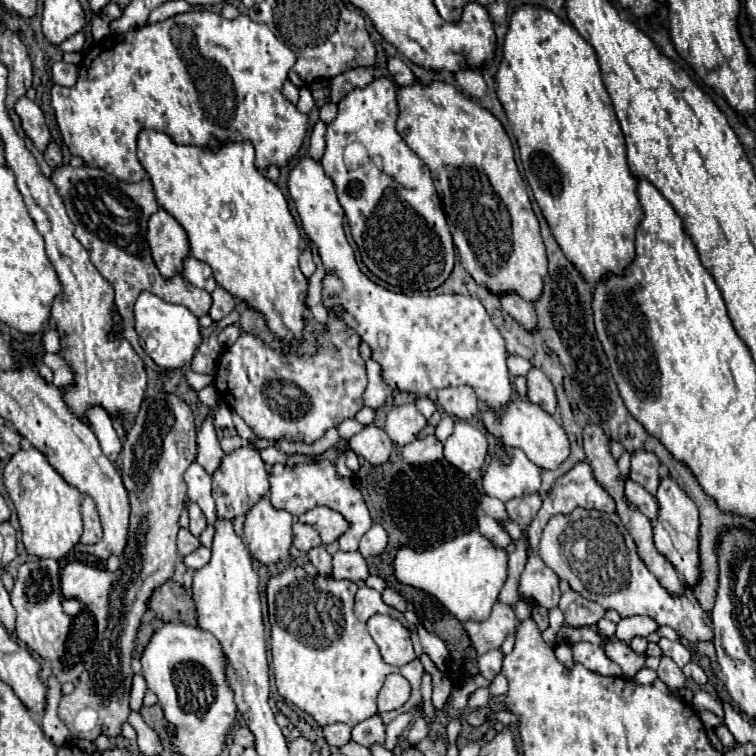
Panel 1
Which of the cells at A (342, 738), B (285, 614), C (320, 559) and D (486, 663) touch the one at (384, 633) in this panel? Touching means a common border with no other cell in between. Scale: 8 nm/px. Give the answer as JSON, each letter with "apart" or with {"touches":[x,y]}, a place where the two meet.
{"A":"apart","B":{"touches":[380,652]},"C":"apart","D":"apart"}

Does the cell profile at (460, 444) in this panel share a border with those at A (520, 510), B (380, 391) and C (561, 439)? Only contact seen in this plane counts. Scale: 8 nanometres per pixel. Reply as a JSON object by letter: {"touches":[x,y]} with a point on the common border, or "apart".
{"A":"apart","B":"apart","C":{"touches":[484,429]}}

